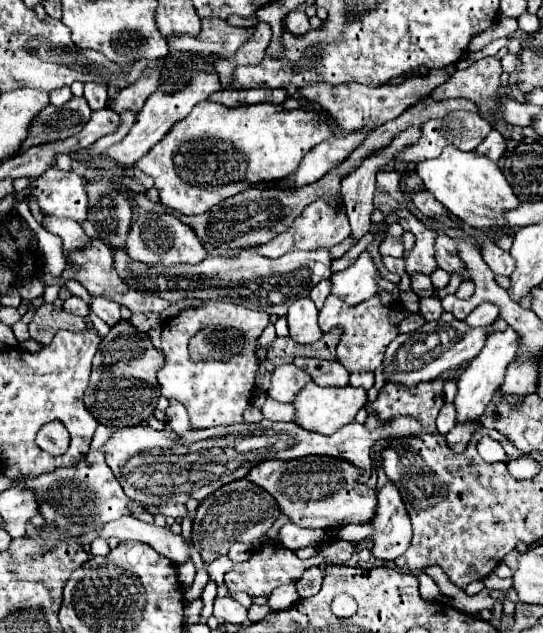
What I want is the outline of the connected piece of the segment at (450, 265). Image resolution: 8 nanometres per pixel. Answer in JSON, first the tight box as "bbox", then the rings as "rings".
{"bbox":[436,235,468,281],"rings":[[[438,235],[436,239],[436,261],[438,267],[442,267],[444,271],[456,273],[462,277],[462,281],[468,281],[466,265],[462,265],[458,257],[458,247],[454,245],[454,239],[450,239],[448,235]]]}

